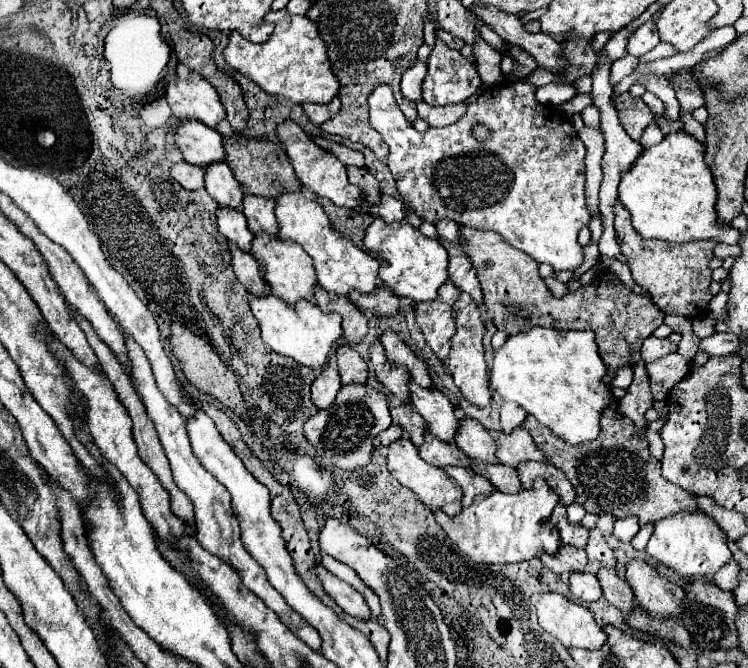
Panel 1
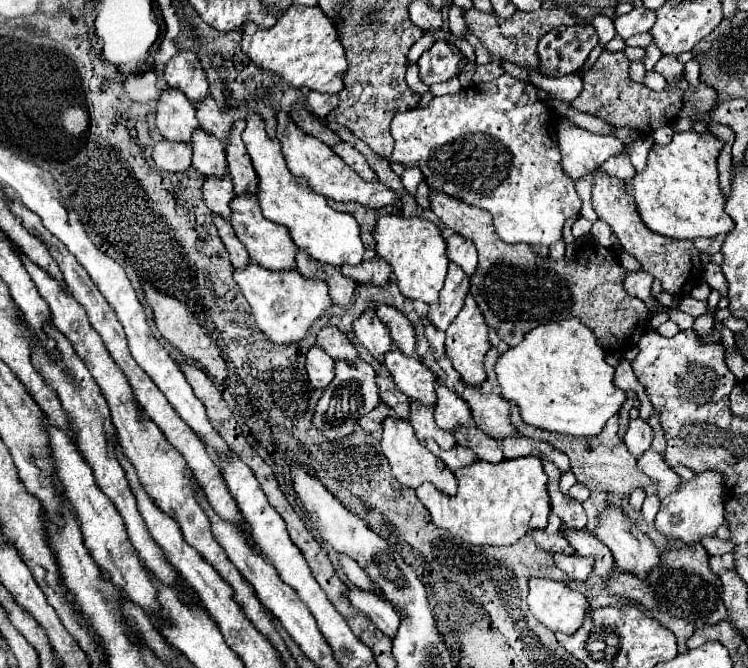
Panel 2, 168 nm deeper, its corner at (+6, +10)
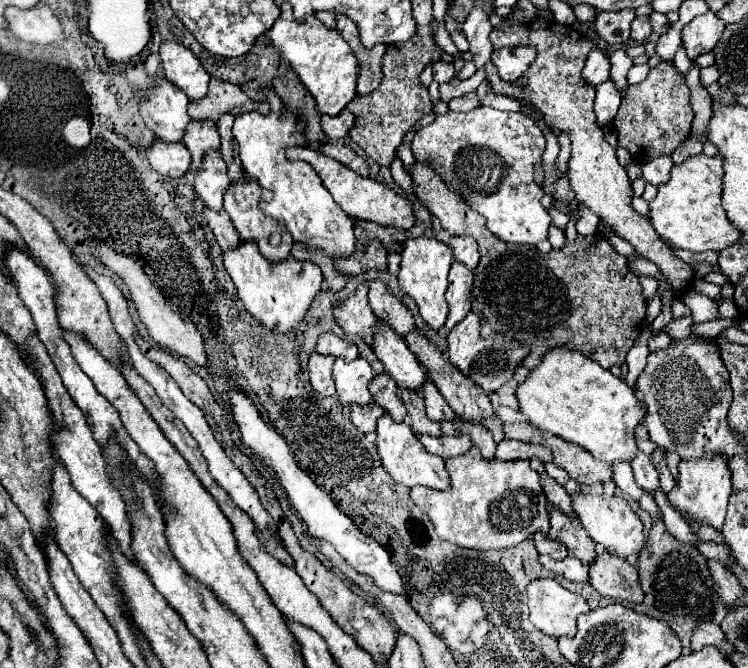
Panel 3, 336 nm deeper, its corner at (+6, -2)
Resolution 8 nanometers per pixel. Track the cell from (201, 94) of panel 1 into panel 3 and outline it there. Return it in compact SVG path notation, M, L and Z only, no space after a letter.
M170 40L160 46L162 68L166 78L178 86L190 100L200 100L208 92L210 74L200 60L182 44Z

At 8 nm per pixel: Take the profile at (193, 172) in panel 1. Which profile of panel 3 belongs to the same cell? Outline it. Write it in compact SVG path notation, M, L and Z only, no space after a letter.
M154 140L148 148L148 162L166 178L180 178L190 168L190 160L190 152L182 142L166 144L162 140Z

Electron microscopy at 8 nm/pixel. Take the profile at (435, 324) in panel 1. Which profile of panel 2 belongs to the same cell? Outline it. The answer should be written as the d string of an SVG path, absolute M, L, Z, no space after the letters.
M450 262L444 288L440 290L440 302L432 304L428 310L428 320L436 330L446 330L452 324L452 320L458 316L464 304L466 292L468 292L468 276L462 272L462 268Z

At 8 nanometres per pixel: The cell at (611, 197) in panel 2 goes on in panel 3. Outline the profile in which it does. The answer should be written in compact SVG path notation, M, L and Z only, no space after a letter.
M534 18L528 24L522 26L506 26L506 28L494 28L492 30L494 48L514 46L514 44L530 44L536 46L538 56L536 62L530 66L530 70L518 78L516 82L504 82L498 76L498 70L492 62L486 64L486 80L490 82L494 94L526 100L534 104L546 118L546 126L552 130L566 132L572 142L572 156L570 156L570 186L576 192L576 200L588 204L600 218L610 224L616 234L624 240L628 240L638 254L654 262L660 272L670 280L670 284L682 292L688 290L692 284L692 268L676 258L670 248L662 242L662 238L654 232L648 218L640 216L632 204L630 204L630 178L626 170L616 160L616 150L604 140L604 132L596 122L594 114L594 96L596 88L590 86L582 78L582 68L588 58L588 54L596 48L594 40L582 36L578 30L570 26L562 26L554 20Z

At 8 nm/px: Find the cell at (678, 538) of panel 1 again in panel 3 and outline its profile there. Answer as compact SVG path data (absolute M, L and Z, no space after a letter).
M712 454L696 460L682 460L678 464L680 476L678 486L668 492L668 500L680 512L686 512L694 522L706 522L708 526L720 530L726 516L726 504L732 494L732 472L728 468L728 460L722 454Z

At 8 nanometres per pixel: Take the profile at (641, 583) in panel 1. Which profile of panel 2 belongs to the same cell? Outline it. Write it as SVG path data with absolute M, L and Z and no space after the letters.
M614 506L604 508L600 526L598 526L598 538L612 550L616 568L620 568L622 572L630 572L632 576L638 576L638 578L648 578L650 570L660 564L660 552L656 550L652 540L646 534L642 534L628 518L624 518L622 510L618 510Z

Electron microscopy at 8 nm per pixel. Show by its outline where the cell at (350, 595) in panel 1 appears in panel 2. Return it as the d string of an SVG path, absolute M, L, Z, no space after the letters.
M358 588L348 590L348 600L354 608L364 612L382 632L386 632L386 636L394 638L396 628L400 624L400 616L394 612L394 608L388 600L372 594L372 592L358 590Z

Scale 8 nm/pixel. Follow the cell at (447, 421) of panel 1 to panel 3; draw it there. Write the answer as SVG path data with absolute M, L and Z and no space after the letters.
M380 320L374 326L372 338L374 354L384 364L384 370L396 380L396 384L410 390L420 390L426 380L426 374L420 368L416 356L410 352L406 340L398 336L388 324L380 324Z

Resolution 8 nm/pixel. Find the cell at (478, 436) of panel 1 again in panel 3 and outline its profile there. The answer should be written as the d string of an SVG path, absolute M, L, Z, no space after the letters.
M426 378L426 384L422 386L422 396L424 396L424 404L426 404L426 412L430 420L442 422L442 420L454 420L456 414L454 410L446 404L444 396L438 392L438 388Z

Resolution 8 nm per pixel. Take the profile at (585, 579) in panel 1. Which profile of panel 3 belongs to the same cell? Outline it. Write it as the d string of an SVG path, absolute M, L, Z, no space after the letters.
M540 556L540 564L556 574L562 574L566 580L572 580L572 582L588 580L588 566L574 556L566 556L564 560L552 560L550 556Z

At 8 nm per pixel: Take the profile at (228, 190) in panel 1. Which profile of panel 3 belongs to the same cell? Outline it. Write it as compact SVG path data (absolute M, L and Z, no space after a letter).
M192 120L190 128L186 128L186 136L182 138L182 142L192 154L192 170L198 170L204 154L220 148L220 134L216 130L216 124L210 124L210 120Z

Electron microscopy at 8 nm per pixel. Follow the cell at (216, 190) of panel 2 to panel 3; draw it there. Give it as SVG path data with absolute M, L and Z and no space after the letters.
M210 150L210 154L202 158L202 168L196 172L196 178L194 178L196 194L200 196L200 200L204 200L206 206L218 212L222 210L222 196L228 184L230 184L230 178L226 174L226 164L220 152Z

